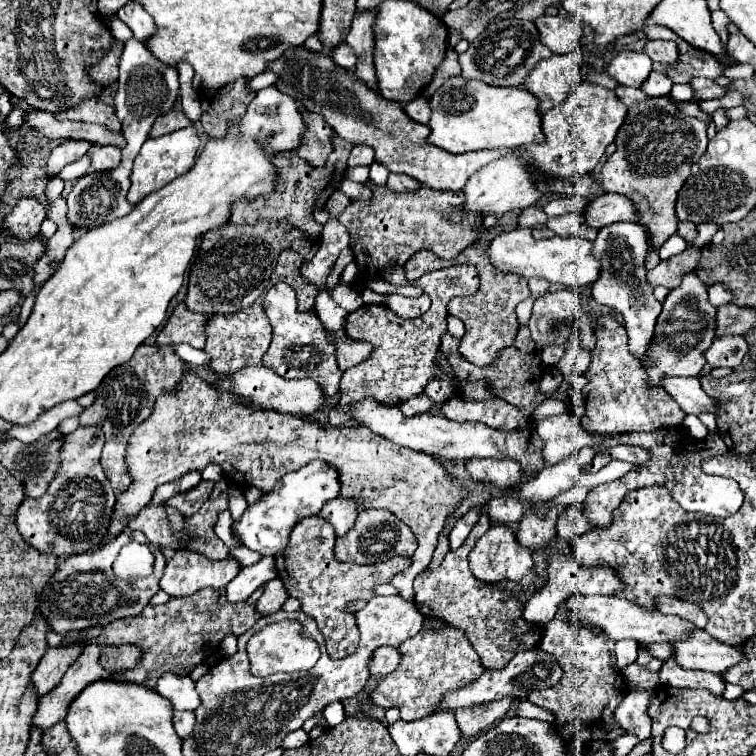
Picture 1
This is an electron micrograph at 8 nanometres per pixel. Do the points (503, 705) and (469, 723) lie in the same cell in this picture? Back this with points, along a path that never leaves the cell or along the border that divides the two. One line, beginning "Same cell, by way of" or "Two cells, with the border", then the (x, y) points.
Same cell, by way of (486, 715)

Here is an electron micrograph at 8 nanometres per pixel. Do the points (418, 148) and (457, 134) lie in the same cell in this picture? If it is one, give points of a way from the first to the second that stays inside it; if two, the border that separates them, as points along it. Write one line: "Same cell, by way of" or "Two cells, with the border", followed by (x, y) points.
Two cells, with the border (428, 126), (430, 134), (428, 135), (427, 142), (440, 147), (440, 149), (445, 149), (448, 153), (462, 154), (499, 148), (515, 150)

